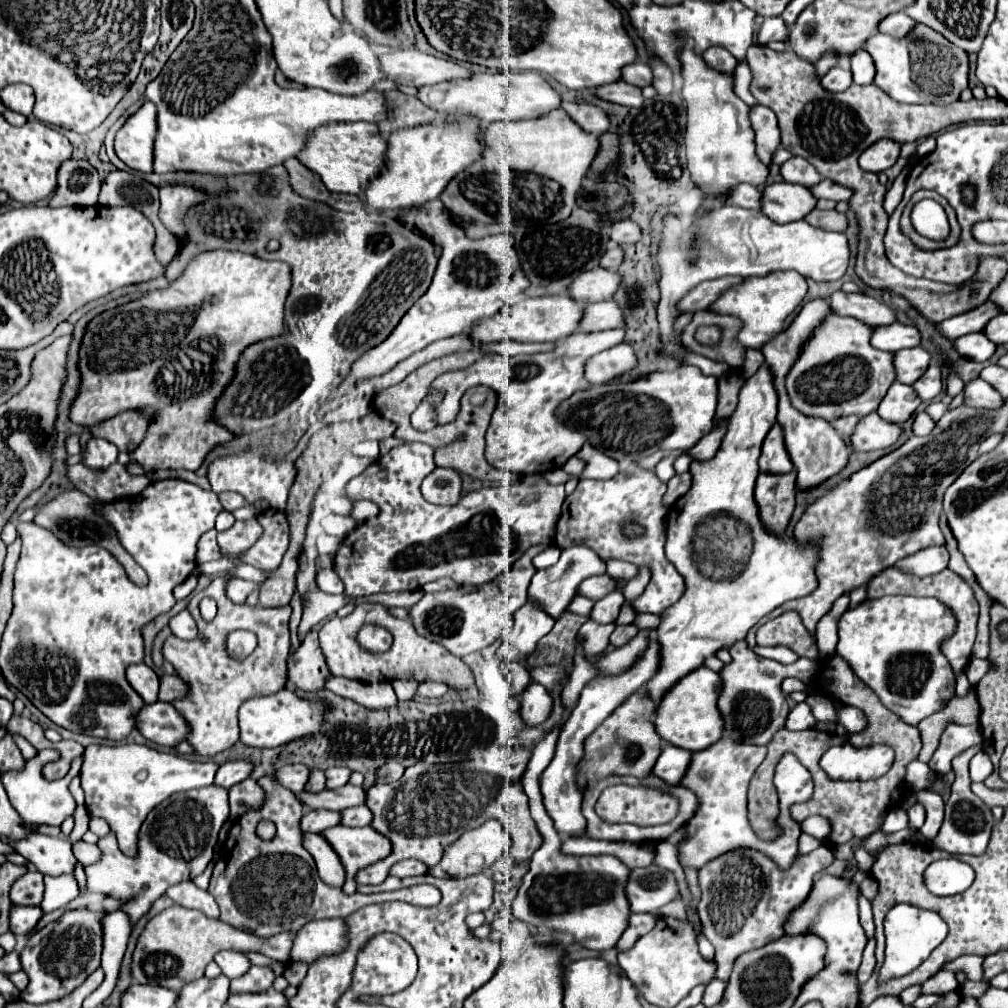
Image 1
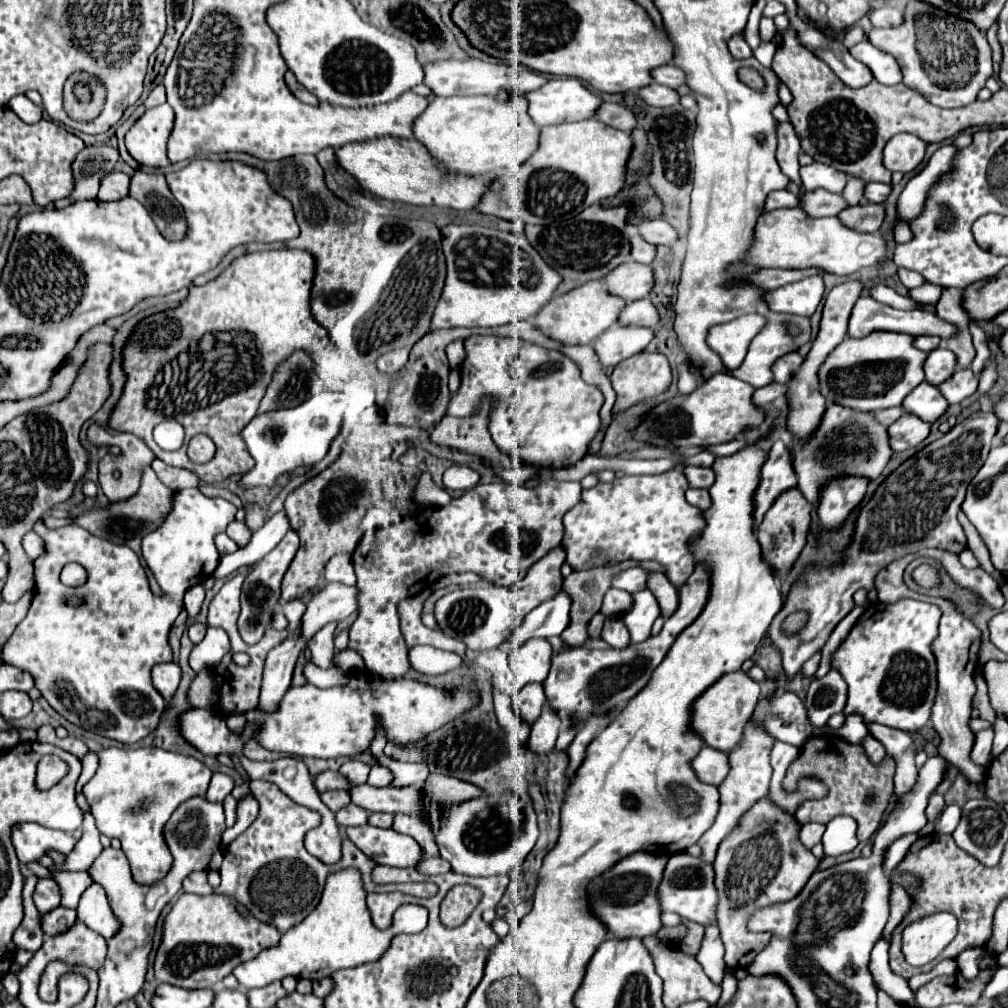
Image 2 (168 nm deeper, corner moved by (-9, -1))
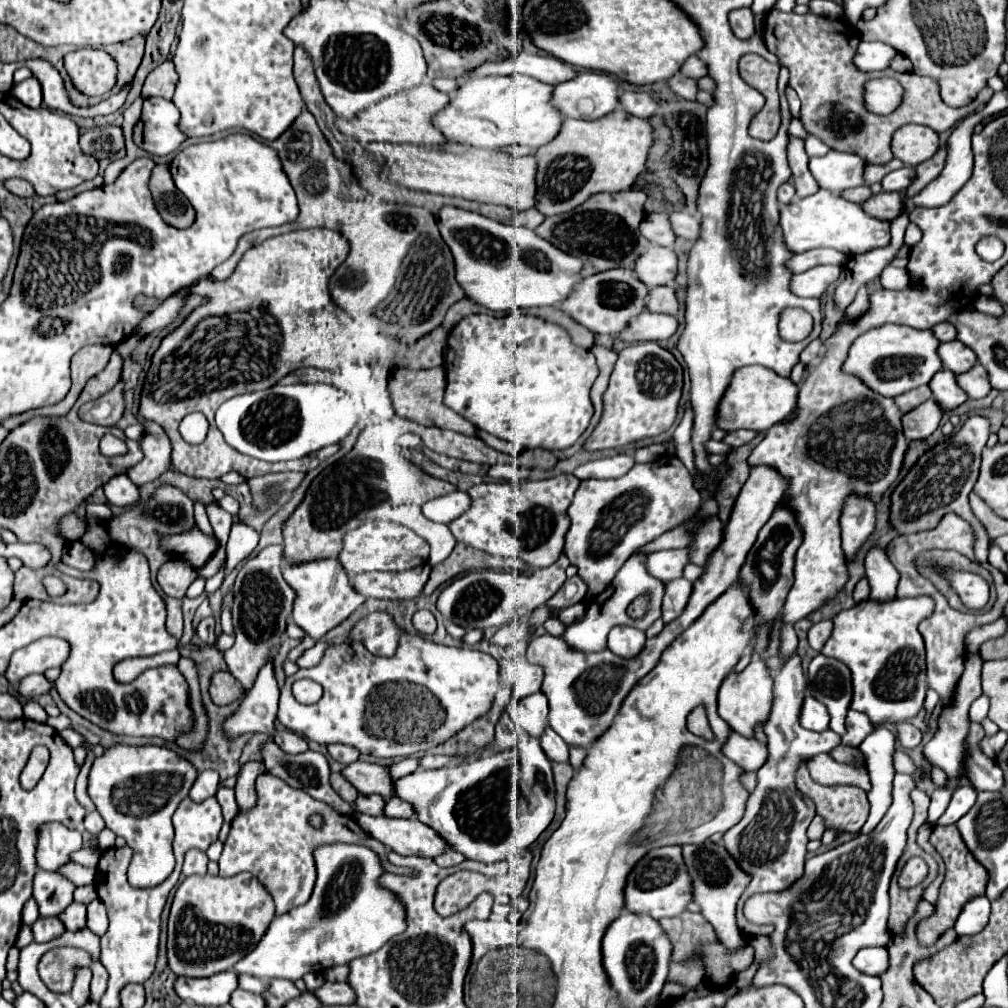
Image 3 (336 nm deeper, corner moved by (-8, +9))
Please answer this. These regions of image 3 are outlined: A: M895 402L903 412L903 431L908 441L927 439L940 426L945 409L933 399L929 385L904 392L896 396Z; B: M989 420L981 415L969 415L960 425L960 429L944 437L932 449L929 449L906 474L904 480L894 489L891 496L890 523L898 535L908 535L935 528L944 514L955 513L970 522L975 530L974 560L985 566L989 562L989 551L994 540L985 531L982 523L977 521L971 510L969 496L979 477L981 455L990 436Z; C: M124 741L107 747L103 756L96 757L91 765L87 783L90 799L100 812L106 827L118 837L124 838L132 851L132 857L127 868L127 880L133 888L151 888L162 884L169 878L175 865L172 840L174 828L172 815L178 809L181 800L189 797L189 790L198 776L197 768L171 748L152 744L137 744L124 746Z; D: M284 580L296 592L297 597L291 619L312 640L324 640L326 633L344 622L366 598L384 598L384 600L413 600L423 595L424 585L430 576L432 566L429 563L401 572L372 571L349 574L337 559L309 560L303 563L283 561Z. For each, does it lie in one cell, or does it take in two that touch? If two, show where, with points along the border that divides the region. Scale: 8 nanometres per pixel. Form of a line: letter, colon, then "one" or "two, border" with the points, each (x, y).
A: two, border (932, 398), (924, 400), (910, 411), (903, 413)
B: one
C: one
D: two, border (350, 574), (351, 585), (365, 598)

